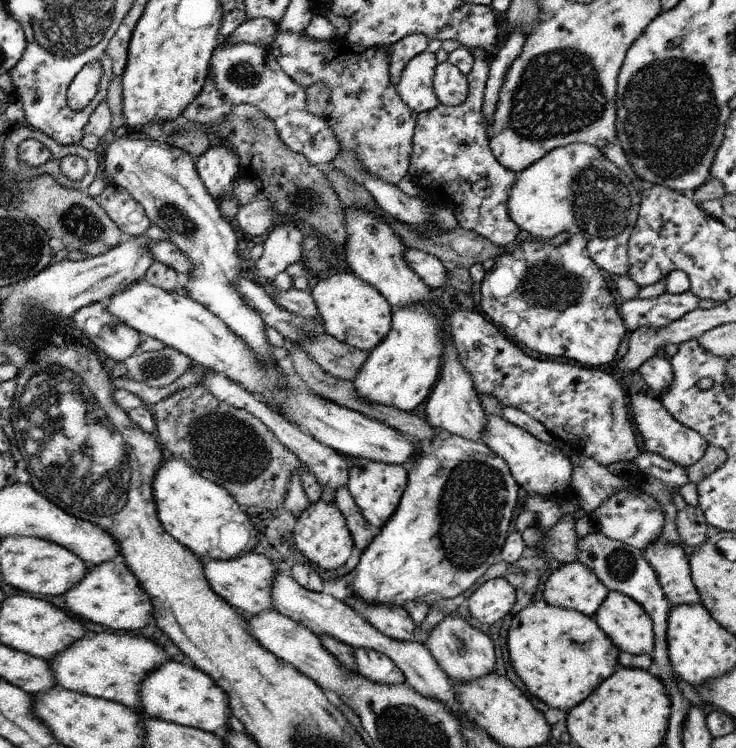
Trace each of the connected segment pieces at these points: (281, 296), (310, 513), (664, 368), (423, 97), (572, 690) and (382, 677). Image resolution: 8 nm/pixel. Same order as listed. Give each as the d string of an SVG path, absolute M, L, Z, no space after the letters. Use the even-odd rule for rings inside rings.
M294 287L287 291L276 288L273 290L271 297L279 307L288 309L294 314L314 319L319 324L318 333L324 332L324 326L322 326L316 303L313 296L307 291L299 291Z
M322 499L311 502L306 510L298 514L293 531L296 548L316 569L336 570L344 566L355 548L347 520L335 502L328 503Z
M657 354L649 358L638 369L644 382L649 386L649 393L659 397L669 390L674 380L674 371L668 357L659 358Z
M428 50L417 54L408 62L406 68L402 71L400 82L395 86L402 100L417 113L432 110L440 104L434 92L433 83L435 68L437 67L436 62L438 62L436 55L432 52L428 52Z
M533 602L517 612L511 619L510 632L506 638L512 666L532 696L548 706L570 712L580 701L600 686L619 666L619 648L605 635L594 617L586 616L574 609L552 605L539 608Z
M360 647L355 649L354 656L356 670L375 683L385 685L404 683L404 673L384 653Z

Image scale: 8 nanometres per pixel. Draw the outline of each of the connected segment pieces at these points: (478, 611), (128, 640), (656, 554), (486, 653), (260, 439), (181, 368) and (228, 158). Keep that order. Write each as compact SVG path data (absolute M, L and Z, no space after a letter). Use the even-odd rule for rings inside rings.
M498 577L478 586L469 597L470 614L482 624L494 624L508 617L516 602L516 591L511 582Z
M90 632L80 641L72 643L56 659L48 662L51 664L60 688L116 701L131 709L142 710L140 688L143 681L152 671L156 671L170 660L172 659L162 650L162 646L154 644L148 638L122 634L122 632L120 634Z
M661 537L652 541L641 553L654 568L672 607L701 602L700 593L691 577L689 550L684 545L673 545Z
M454 611L441 619L429 632L424 643L440 668L454 683L465 683L483 677L494 670L496 650L488 634L469 624Z
M202 385L176 391L158 401L151 409L157 426L155 435L166 458L187 461L209 481L227 489L240 505L270 510L282 507L290 477L298 473L301 462L259 417L218 400Z
M165 347L159 351L147 351L131 356L130 359L124 361L124 364L126 365L126 370L128 370L127 378L145 382L152 387L165 387L186 374L194 362L191 357L181 353L178 349Z
M224 142L210 146L199 156L197 163L201 179L216 199L222 198L223 190L234 181L240 171L239 156Z

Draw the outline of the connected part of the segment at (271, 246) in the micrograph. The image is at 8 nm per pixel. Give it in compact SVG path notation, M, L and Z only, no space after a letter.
M279 222L263 241L263 255L255 262L256 275L270 283L288 266L301 260L303 236L297 224Z

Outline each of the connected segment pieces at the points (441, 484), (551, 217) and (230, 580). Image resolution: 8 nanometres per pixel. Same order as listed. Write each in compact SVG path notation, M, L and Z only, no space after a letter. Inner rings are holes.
M446 434L435 436L430 440L430 445L416 455L414 461L408 466L407 485L404 489L400 504L395 510L395 513L387 520L387 523L381 528L380 534L374 537L374 540L368 545L366 550L363 550L359 564L355 567L352 575L349 576L350 588L352 593L358 595L365 600L365 603L386 603L389 605L404 606L405 602L412 600L425 602L429 606L436 604L438 600L444 598L454 598L458 594L466 592L468 588L472 588L480 576L486 574L493 563L500 560L500 552L503 544L506 542L509 535L508 526L512 522L512 514L514 508L518 506L518 489L519 484L511 475L508 464L503 458L500 458L488 445L480 441L469 441L468 439L459 437L458 435Z
M572 143L551 150L525 168L512 187L507 207L513 222L520 230L530 232L530 238L548 241L560 232L583 234L587 238L590 258L602 272L608 277L629 277L629 238L638 220L641 196L642 189L636 188L627 174L608 160L603 150L588 143Z
M262 552L246 553L237 559L227 561L203 560L205 575L209 583L212 584L212 588L235 609L247 617L274 610L273 583L279 570L276 564L263 555Z

